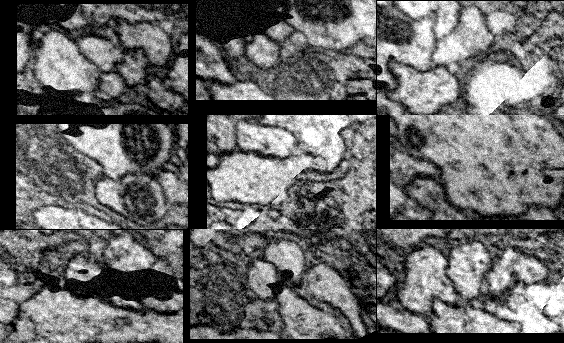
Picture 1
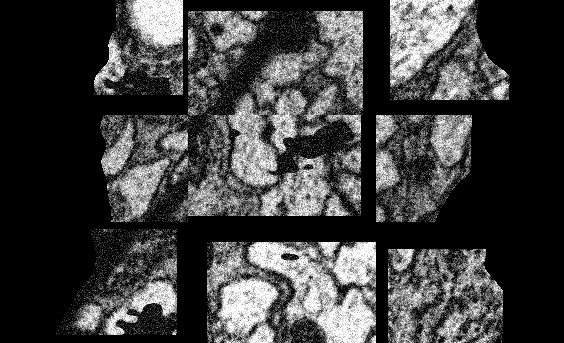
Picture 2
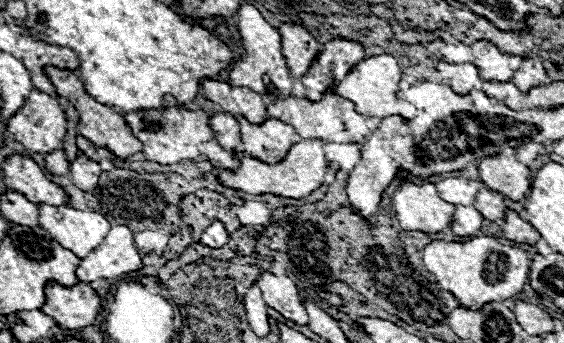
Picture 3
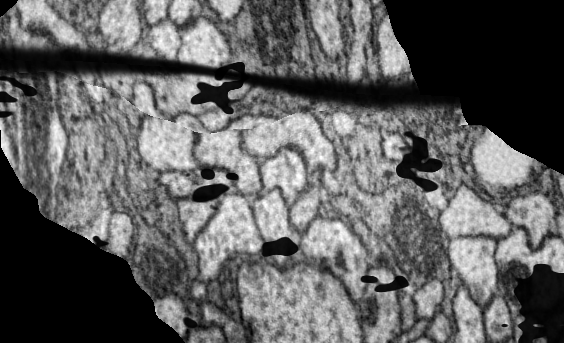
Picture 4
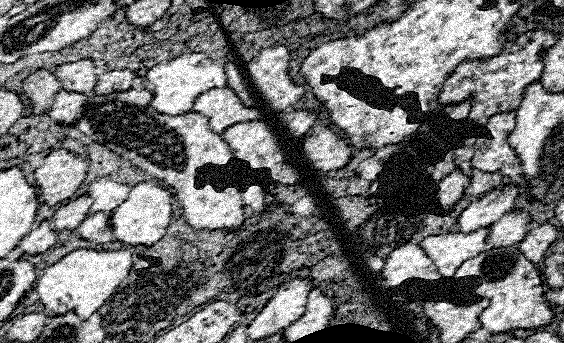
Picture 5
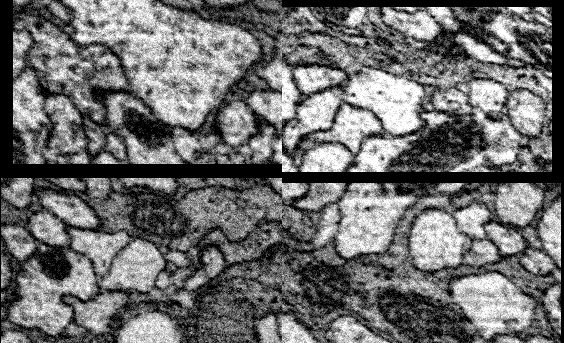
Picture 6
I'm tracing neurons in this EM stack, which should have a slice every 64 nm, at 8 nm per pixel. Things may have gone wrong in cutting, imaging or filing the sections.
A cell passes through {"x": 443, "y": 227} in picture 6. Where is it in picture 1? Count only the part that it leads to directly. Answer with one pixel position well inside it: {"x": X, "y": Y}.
{"x": 62, "y": 69}

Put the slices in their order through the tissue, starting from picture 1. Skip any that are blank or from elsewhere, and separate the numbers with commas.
1, 2, 3, 4, 5, 6

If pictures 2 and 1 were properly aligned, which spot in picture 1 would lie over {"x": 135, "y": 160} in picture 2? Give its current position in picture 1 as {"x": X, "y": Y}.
{"x": 285, "y": 333}

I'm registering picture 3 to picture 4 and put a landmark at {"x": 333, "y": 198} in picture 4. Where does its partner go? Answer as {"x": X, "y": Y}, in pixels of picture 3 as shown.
{"x": 219, "y": 163}

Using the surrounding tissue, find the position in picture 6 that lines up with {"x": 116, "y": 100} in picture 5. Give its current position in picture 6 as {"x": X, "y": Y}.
{"x": 451, "y": 117}

